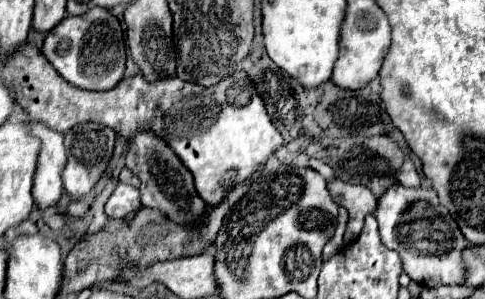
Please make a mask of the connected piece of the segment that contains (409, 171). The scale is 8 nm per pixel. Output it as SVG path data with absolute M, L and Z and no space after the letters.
M405 159L399 173L397 173L397 181L403 185L403 187L419 187L421 185L421 179L415 171L415 165L411 159Z

